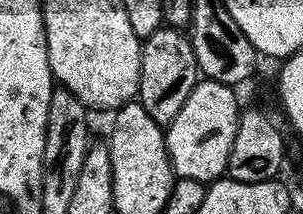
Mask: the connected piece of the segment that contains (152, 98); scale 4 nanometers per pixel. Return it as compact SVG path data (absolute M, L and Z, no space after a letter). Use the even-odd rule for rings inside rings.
M163 26L142 40L142 57L140 58L140 86L137 99L152 114L156 123L163 126L170 124L176 114L188 102L188 94L198 85L200 73L196 54L192 50L189 35L181 28Z

